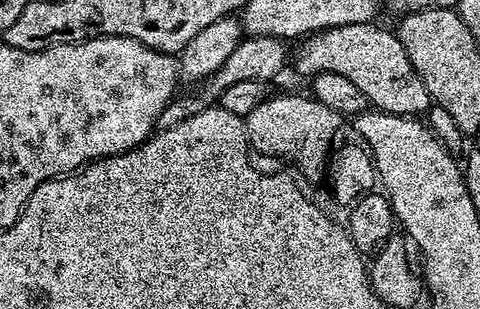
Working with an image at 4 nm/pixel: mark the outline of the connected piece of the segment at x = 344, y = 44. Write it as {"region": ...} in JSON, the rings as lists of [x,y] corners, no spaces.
{"region":[[[372,22],[346,24],[307,35],[302,42],[304,47],[294,54],[297,72],[307,76],[338,72],[338,76],[346,76],[350,84],[355,84],[358,92],[365,94],[377,111],[405,116],[423,115],[430,105],[426,84],[422,84],[418,72],[414,72],[399,37],[393,31],[391,34],[376,25]]]}

